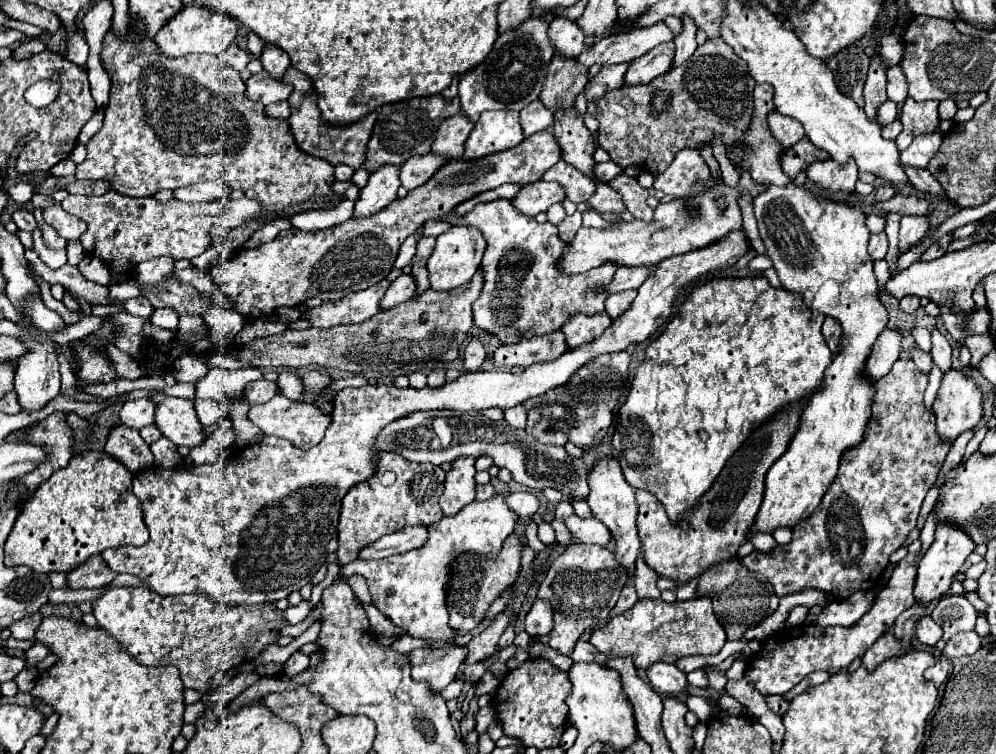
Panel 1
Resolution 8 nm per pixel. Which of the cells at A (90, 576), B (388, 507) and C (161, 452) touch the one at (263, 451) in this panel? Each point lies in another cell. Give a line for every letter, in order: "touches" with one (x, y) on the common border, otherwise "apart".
A: touches (108, 564)
B: touches (345, 495)
C: touches (168, 468)

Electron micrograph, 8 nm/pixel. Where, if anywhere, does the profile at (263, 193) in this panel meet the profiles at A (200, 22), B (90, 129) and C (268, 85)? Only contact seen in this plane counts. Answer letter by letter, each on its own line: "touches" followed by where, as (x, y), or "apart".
A: touches (181, 55)
B: touches (98, 130)
C: touches (249, 99)

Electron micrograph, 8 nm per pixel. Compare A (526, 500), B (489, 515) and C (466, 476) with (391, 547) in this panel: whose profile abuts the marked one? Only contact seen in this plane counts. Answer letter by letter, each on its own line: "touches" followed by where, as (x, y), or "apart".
A: apart
B: touches (400, 552)
C: apart

